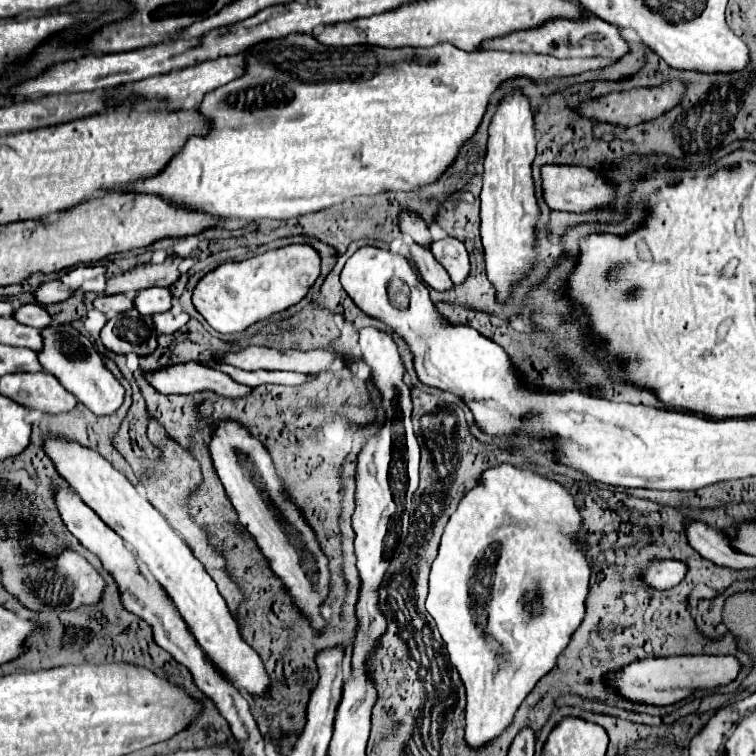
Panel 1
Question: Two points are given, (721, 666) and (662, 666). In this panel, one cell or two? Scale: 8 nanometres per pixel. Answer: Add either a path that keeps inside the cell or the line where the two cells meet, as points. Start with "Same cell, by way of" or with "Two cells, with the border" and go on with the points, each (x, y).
Same cell, by way of (669, 669)

